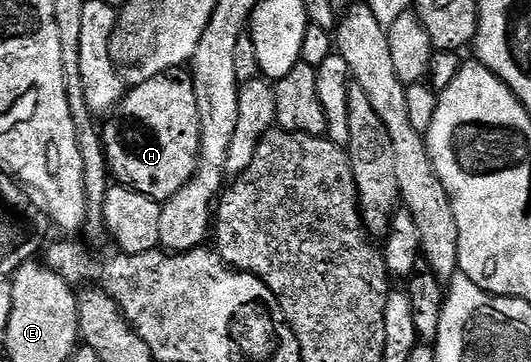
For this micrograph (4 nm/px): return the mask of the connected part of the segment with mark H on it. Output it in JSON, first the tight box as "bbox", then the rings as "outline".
{"bbox":[101,73,201,204],"outline":[[[180,73],[160,74],[147,84],[139,84],[126,89],[116,110],[108,115],[109,123],[101,130],[101,143],[105,146],[105,164],[110,175],[120,185],[130,186],[135,192],[153,198],[164,204],[191,176],[197,167],[197,157],[201,155],[199,140],[199,108],[195,104],[195,88],[192,77],[180,78]]]}

